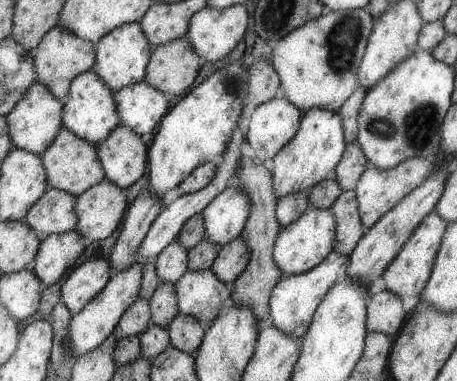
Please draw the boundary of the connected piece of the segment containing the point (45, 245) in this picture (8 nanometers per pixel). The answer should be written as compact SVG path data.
M75 229L74 231L63 234L52 234L45 238L45 240L42 240L38 258L31 267L31 270L35 271L40 276L45 286L57 284L57 282L67 274L67 270L75 266L75 262L79 260L79 255L85 250L81 238L83 238L83 235Z

